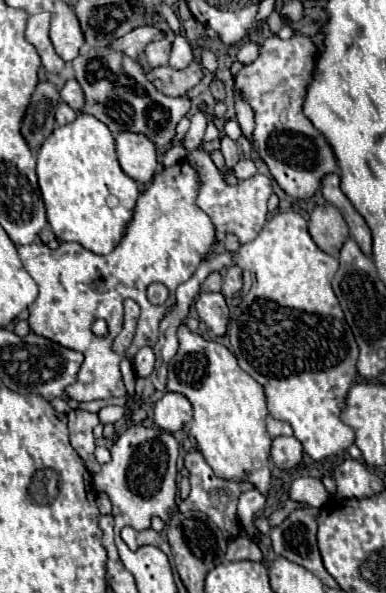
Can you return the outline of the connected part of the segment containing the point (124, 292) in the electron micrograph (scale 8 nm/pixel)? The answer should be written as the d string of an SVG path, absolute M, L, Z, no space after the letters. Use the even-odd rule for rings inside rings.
M187 160L163 166L137 198L133 218L129 220L121 242L107 256L97 256L75 242L61 242L57 250L51 250L47 244L19 246L19 258L39 286L39 296L29 306L31 332L65 348L79 350L85 356L77 382L65 388L69 398L91 402L127 394L119 362L123 358L133 358L143 346L153 346L157 342L159 322L169 308L169 304L151 306L145 288L151 282L163 282L171 290L169 302L175 302L175 290L195 274L199 264L213 250L215 226L195 202L199 188L199 172ZM125 298L133 298L141 306L141 316L137 320L133 344L123 356L111 350L111 342L123 328ZM99 318L107 322L109 332L105 336L97 336L91 330L93 322Z

